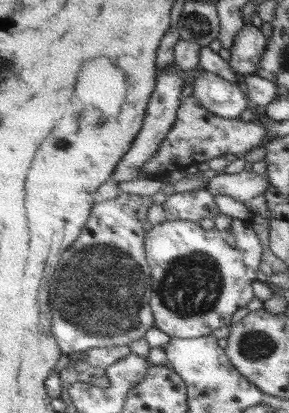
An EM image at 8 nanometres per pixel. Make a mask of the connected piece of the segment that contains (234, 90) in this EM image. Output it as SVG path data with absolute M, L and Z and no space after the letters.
M209 71L194 78L190 86L198 102L206 110L222 118L238 119L251 104L243 86L233 84Z

